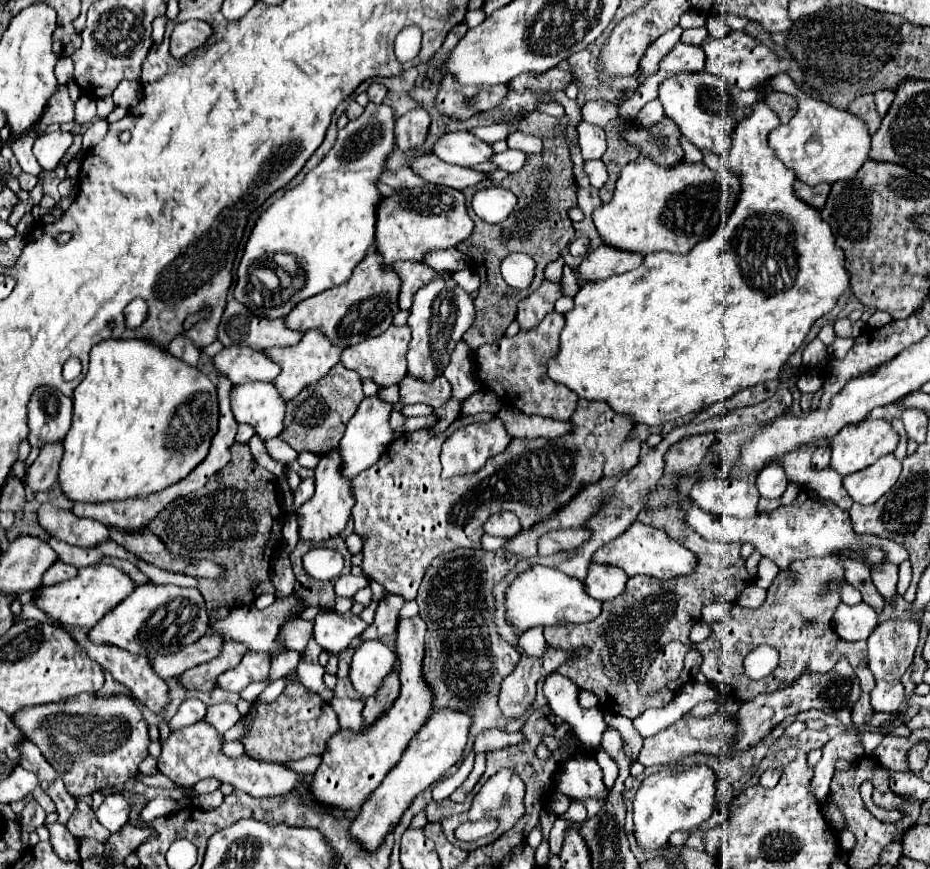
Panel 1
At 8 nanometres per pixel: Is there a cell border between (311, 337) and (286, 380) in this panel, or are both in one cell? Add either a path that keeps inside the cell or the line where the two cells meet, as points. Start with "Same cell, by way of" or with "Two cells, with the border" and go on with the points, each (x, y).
Same cell, by way of (295, 359)

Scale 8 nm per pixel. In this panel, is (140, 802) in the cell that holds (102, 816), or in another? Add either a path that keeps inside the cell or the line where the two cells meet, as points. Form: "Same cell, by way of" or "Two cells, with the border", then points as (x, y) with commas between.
Two cells, with the border (119, 791), (119, 793), (121, 795), (124, 795), (126, 797), (126, 800), (130, 803), (128, 824)

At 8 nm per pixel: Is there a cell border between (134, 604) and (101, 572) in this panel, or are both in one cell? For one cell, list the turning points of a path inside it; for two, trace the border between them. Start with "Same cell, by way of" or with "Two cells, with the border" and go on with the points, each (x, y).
Two cells, with the border (87, 631), (94, 627), (98, 620), (101, 620), (107, 611), (110, 611), (110, 608), (116, 607), (125, 597), (131, 595), (136, 586)

